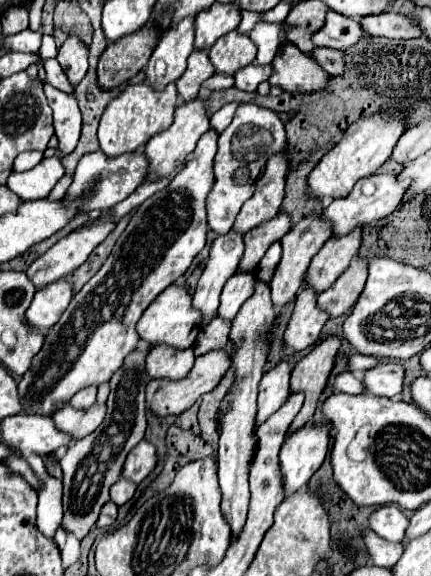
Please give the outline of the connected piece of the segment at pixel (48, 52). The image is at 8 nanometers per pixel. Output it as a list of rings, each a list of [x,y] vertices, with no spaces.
[[[44,35],[44,39],[42,39],[42,47],[40,47],[38,53],[40,53],[42,59],[52,59],[52,57],[56,57],[58,49],[56,49],[56,45],[54,45],[54,37]]]

